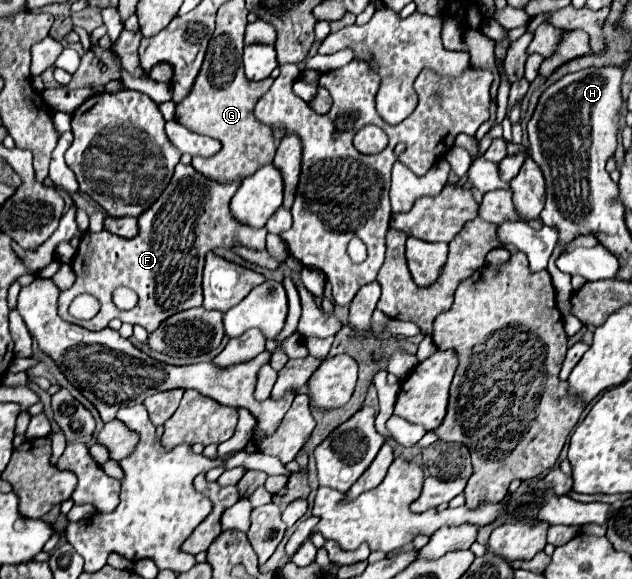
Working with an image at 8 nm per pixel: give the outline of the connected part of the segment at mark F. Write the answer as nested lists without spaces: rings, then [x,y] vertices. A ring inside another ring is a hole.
[[[177,164],[177,170],[165,192],[147,212],[139,216],[139,234],[133,240],[121,240],[119,236],[105,230],[87,234],[89,242],[83,242],[81,238],[77,256],[71,262],[75,284],[69,290],[61,292],[59,316],[93,332],[107,328],[109,320],[113,318],[119,318],[127,324],[139,324],[147,332],[155,332],[159,324],[169,316],[201,306],[201,272],[205,254],[209,250],[231,248],[233,244],[243,244],[247,248],[265,248],[267,230],[237,222],[229,210],[229,202],[239,184],[241,180],[221,184],[205,178],[191,166]],[[117,286],[129,286],[137,292],[139,302],[133,310],[113,310],[111,294]],[[83,292],[95,296],[101,302],[101,312],[91,320],[77,320],[67,312],[71,300]]]

